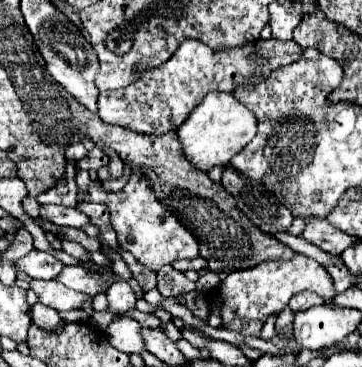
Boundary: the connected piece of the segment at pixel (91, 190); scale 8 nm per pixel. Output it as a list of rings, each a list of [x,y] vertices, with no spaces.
[[[132,168],[132,176],[128,184],[120,192],[106,192],[102,188],[102,182],[96,180],[88,186],[84,194],[86,202],[100,202],[106,204],[110,210],[112,226],[118,234],[118,244],[122,250],[130,252],[140,264],[144,264],[150,270],[160,270],[164,264],[172,264],[180,258],[196,258],[198,256],[198,244],[192,234],[186,232],[186,228],[168,214],[168,210],[162,206],[162,202],[156,200],[156,194],[152,192],[152,184],[148,184],[148,178],[138,170]]]

